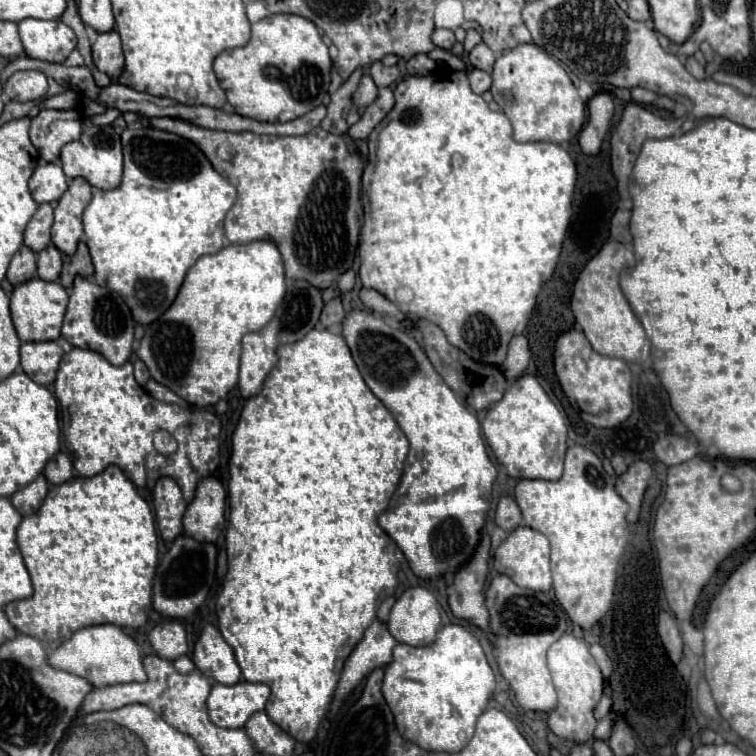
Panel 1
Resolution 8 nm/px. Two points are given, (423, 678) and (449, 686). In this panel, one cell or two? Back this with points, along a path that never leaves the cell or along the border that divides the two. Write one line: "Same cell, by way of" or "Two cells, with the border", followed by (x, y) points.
Same cell, by way of (434, 684)

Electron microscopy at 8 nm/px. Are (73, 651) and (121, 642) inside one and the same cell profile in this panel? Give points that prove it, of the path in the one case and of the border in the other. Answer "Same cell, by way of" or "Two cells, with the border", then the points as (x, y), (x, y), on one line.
Same cell, by way of (91, 649), (109, 634)

